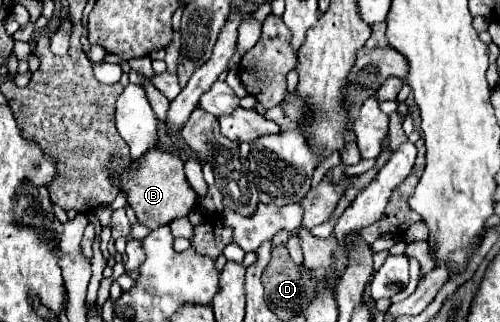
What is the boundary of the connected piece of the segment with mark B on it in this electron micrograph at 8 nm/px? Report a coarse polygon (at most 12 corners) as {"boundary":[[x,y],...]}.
{"boundary":[[152,148],[114,178],[150,230],[188,216],[184,162]]}

